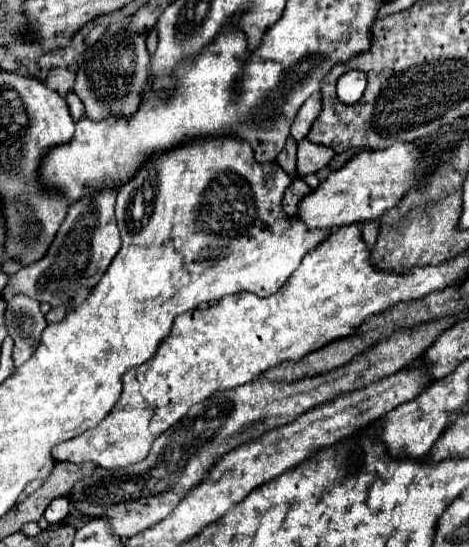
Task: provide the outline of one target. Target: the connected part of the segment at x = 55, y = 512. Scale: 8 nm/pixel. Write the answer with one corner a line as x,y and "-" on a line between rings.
56,498
50,502
50,506
46,508
44,512
44,518
50,522
50,524
58,524
62,520
66,520
68,516
68,498

